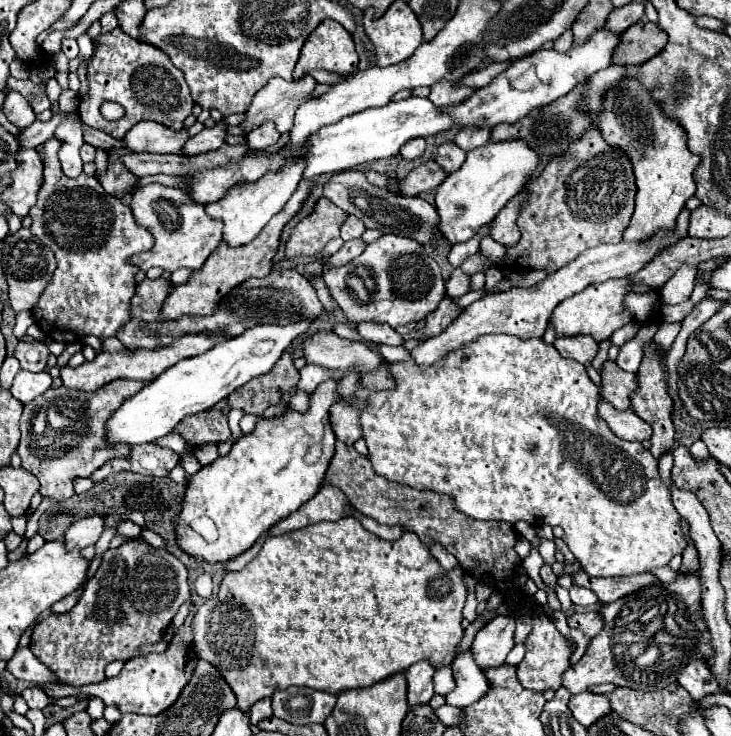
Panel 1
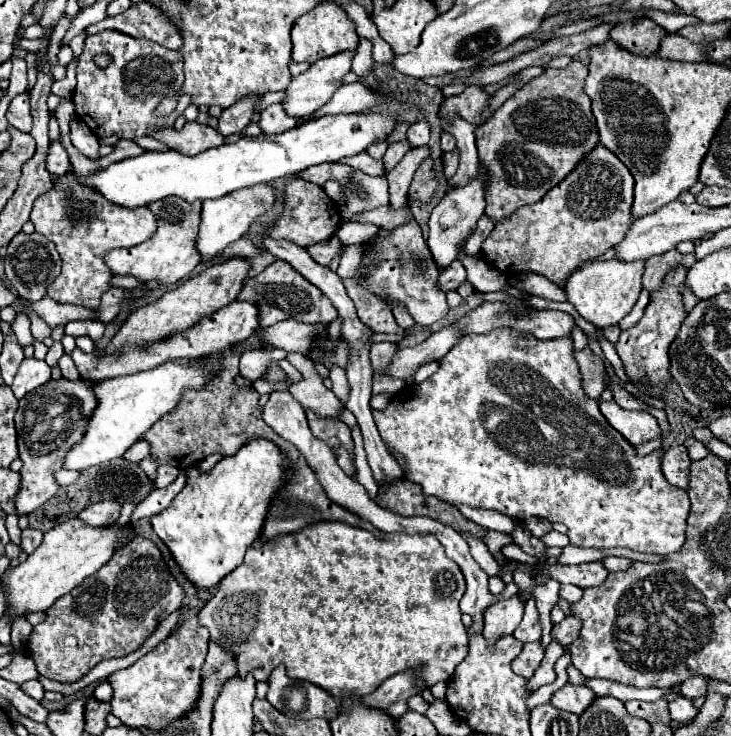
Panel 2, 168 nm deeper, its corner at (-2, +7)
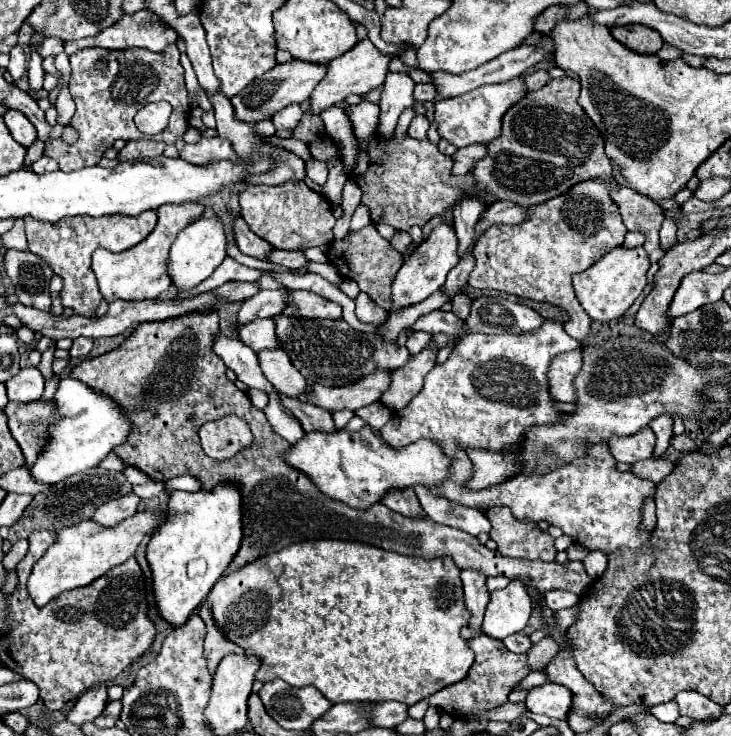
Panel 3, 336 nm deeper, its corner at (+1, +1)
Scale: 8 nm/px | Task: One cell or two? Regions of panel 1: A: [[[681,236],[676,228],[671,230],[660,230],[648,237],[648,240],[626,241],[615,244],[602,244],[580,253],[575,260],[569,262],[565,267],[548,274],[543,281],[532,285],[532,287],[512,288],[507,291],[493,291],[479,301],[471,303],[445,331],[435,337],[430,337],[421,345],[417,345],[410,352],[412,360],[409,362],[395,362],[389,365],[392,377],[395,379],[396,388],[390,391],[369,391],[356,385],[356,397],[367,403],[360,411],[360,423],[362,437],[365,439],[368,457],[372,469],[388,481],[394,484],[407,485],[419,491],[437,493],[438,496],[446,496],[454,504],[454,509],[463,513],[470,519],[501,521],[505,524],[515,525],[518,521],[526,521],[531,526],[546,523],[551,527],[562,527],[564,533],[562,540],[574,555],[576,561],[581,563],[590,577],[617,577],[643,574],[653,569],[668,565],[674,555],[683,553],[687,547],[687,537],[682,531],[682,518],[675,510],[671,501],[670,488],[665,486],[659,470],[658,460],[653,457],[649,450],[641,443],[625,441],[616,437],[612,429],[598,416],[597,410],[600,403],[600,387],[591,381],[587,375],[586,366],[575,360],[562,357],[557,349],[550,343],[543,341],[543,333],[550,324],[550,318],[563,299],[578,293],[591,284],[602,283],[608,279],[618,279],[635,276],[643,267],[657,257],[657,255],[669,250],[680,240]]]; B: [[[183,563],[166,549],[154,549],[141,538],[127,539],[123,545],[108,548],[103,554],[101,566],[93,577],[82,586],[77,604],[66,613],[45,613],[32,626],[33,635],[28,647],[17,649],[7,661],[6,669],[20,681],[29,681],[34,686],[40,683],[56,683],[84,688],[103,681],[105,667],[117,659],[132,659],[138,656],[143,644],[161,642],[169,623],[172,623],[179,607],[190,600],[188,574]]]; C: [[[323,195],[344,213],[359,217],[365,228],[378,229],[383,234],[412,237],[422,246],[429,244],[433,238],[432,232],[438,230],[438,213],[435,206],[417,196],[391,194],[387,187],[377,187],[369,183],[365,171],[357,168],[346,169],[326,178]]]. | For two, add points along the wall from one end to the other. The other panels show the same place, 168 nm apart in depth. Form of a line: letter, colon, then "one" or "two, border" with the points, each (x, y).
A: two, border (542, 338), (523, 339), (512, 334), (487, 333), (430, 365), (412, 360)
B: two, border (28, 646), (32, 654), (57, 681)
C: one

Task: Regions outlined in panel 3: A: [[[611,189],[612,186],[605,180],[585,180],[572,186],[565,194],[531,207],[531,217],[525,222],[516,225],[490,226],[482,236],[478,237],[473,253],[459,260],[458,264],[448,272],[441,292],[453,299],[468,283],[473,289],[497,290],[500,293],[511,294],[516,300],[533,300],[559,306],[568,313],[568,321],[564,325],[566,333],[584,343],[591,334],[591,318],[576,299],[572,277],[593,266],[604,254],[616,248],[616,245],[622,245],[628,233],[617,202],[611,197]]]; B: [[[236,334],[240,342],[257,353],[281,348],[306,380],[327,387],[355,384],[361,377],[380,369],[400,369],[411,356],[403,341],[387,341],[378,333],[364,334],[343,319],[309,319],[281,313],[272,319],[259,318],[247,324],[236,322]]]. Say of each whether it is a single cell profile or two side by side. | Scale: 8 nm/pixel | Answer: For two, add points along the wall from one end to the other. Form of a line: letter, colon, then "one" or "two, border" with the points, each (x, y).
A: two, border (472, 254), (474, 265), (468, 274), (467, 282)
B: two, border (273, 319), (275, 337), (281, 347)

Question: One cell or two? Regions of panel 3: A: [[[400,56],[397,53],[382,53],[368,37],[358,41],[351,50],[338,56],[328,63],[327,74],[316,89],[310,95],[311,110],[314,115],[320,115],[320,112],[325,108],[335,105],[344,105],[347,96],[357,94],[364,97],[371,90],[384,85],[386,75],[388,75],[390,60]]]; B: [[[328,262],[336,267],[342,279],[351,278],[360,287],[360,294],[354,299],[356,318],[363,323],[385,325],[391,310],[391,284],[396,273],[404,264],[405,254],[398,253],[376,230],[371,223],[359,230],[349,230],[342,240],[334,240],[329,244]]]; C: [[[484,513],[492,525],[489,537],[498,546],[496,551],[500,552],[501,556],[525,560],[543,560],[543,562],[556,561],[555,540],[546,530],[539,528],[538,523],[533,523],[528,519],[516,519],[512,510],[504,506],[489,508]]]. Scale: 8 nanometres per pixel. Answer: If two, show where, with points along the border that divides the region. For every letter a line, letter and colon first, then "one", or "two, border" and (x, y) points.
A: one
B: two, border (361, 292), (366, 293), (388, 311)
C: one

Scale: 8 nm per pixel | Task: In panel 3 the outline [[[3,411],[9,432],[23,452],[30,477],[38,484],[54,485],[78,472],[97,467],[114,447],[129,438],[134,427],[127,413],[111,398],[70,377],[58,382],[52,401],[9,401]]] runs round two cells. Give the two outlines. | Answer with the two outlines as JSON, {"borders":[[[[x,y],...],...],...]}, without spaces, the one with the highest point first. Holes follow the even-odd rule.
{"borders":[[[[70,377],[62,378],[58,382],[58,388],[52,401],[58,419],[47,428],[46,443],[44,443],[34,465],[29,467],[30,477],[38,484],[54,485],[78,474],[78,472],[85,472],[89,468],[97,467],[101,460],[112,453],[114,447],[119,447],[119,444],[123,444],[129,438],[132,427],[134,427],[130,419],[127,418],[127,413],[124,413],[123,409],[118,407],[111,398],[92,390],[80,380]]],[[[53,401],[13,403],[3,408],[9,432],[20,445],[25,466],[32,467],[47,440],[47,428],[58,419]]]]}

